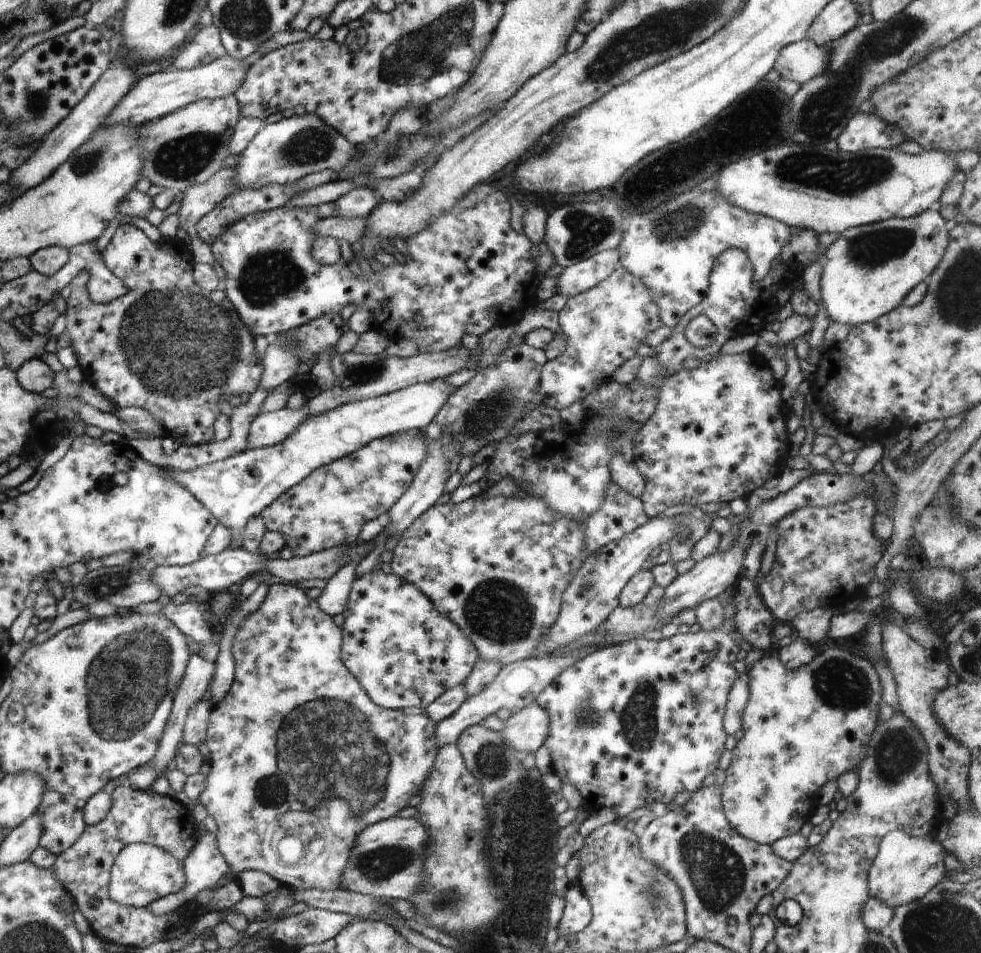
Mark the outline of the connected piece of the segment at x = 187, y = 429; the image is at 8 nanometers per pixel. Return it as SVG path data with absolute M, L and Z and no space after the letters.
M126 223L121 224L115 230L108 246L100 252L102 260L106 268L117 276L124 286L128 289L128 292L108 304L96 304L90 300L88 292L86 290L89 272L85 268L82 272L79 272L72 282L69 284L71 290L70 296L63 302L61 302L61 312L66 316L66 334L70 336L71 347L73 348L76 358L78 358L78 366L82 371L83 378L86 381L96 387L100 392L108 398L116 406L116 408L126 407L138 407L148 410L156 422L162 424L165 435L174 438L176 442L181 445L201 445L211 443L214 438L214 422L220 414L220 400L231 396L238 396L244 394L244 392L254 392L260 384L260 378L262 378L262 372L264 372L264 365L262 359L256 354L256 348L254 347L254 337L249 333L247 324L244 324L238 316L238 312L234 310L232 302L228 300L224 291L215 290L208 293L203 291L193 279L193 268L195 263L193 262L193 256L190 247L187 247L176 239L162 239L160 242L152 242L148 235L143 230L138 229L136 226Z

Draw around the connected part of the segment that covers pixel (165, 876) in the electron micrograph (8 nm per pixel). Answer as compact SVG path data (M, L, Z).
M148 843L126 845L113 865L108 882L108 895L113 901L126 906L146 907L154 900L174 894L186 886L182 863L162 848Z

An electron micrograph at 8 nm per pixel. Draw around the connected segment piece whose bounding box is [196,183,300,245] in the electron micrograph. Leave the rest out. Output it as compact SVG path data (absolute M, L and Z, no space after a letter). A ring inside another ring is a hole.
M274 183L264 186L264 188L244 188L244 190L240 190L240 192L233 191L198 221L198 224L196 224L198 236L204 243L209 245L214 244L214 242L216 242L232 224L236 224L238 220L248 218L248 216L252 216L252 214L283 207L286 202L290 202L290 200L299 193L300 192L296 190L296 183Z

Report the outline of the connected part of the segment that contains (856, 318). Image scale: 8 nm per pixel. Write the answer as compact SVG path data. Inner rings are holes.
M931 207L910 218L891 218L888 222L852 227L839 233L838 238L827 248L820 276L820 296L830 320L840 324L861 325L874 322L900 305L910 290L928 280L942 262L950 242L946 222L938 209Z

